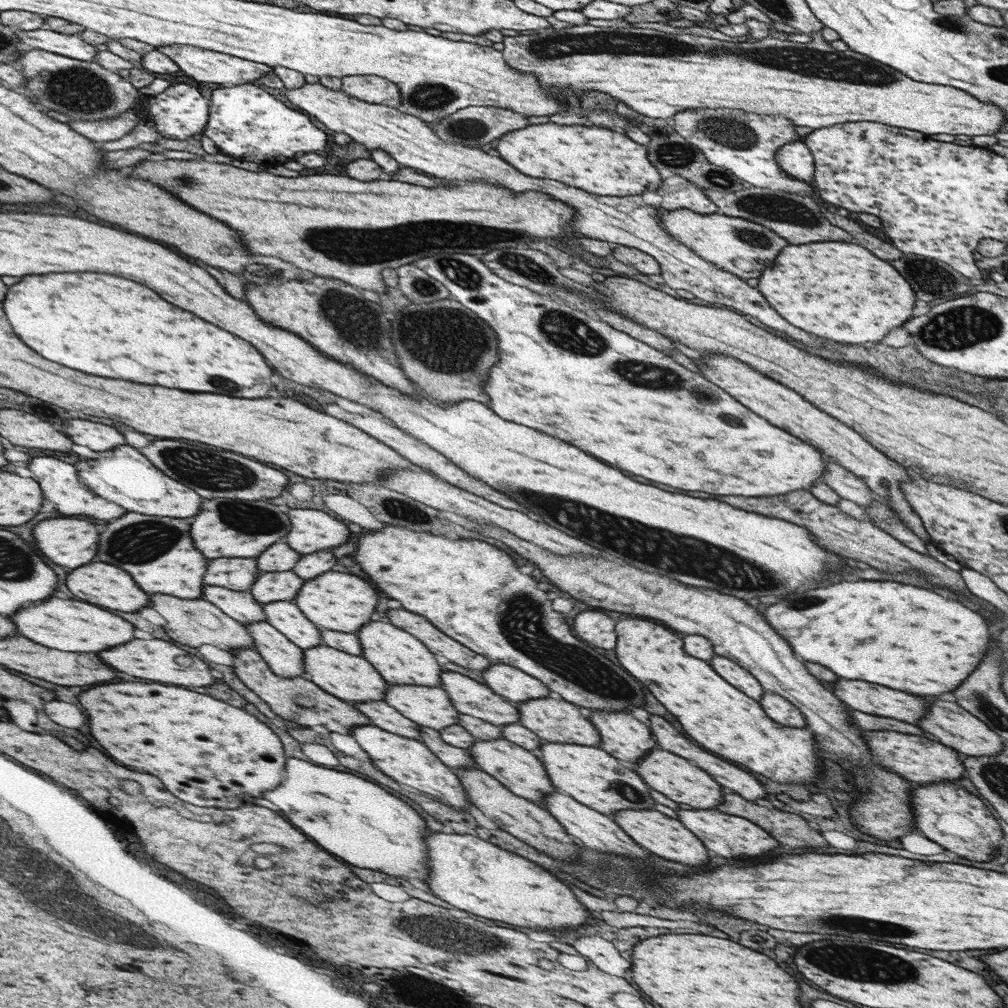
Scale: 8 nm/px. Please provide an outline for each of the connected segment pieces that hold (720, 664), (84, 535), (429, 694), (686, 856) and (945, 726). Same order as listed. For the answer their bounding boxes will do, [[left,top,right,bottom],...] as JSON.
[[710,656,765,700],[32,518,98,568],[385,685,459,730],[614,810,708,866],[918,700,1004,757]]

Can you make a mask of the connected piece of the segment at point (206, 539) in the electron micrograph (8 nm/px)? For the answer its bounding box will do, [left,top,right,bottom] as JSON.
[192,498,290,558]

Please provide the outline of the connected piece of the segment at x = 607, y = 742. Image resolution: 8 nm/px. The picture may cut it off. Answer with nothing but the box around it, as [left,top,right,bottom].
[590,712,656,762]

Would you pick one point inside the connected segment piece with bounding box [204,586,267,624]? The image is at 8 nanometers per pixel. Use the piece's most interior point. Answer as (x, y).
(238, 605)

